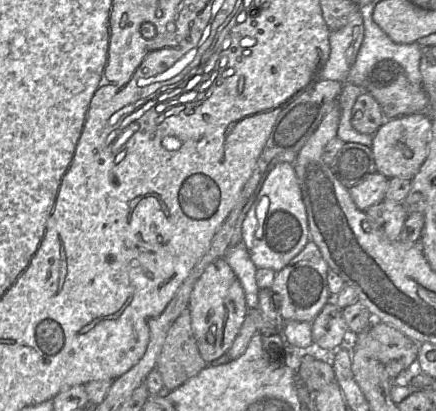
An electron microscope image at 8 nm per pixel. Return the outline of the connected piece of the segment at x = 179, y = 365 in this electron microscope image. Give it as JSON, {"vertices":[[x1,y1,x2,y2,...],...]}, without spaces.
{"vertices":[[186,308,170,327,155,369,161,374,165,388,173,391,199,374,206,366,207,363,199,352,192,330,190,309]]}

